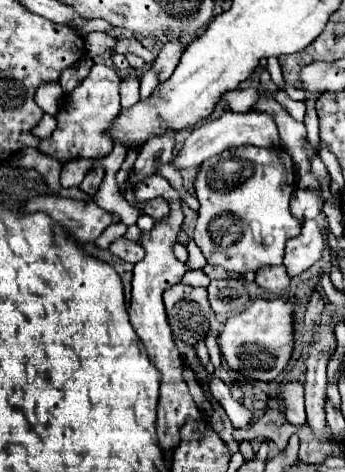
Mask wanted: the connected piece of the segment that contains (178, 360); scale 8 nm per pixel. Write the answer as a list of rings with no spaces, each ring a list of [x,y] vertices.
[[[158,174],[150,176],[150,180],[146,180],[146,184],[140,184],[136,194],[144,194],[148,198],[162,196],[170,204],[170,214],[164,220],[156,222],[150,232],[140,234],[138,244],[146,250],[146,256],[142,262],[134,264],[132,302],[130,302],[130,312],[128,312],[134,332],[142,340],[150,362],[160,372],[160,400],[158,400],[156,430],[158,430],[158,440],[160,440],[162,450],[168,452],[178,444],[180,428],[186,422],[186,418],[202,418],[198,406],[194,404],[194,400],[188,392],[188,386],[182,378],[182,356],[178,354],[178,348],[172,342],[172,328],[168,324],[168,318],[164,312],[164,302],[162,302],[164,290],[178,284],[186,272],[186,266],[174,256],[174,244],[176,244],[178,234],[182,230],[184,212],[182,212],[182,198],[180,198],[178,190],[172,188],[172,184]]]

